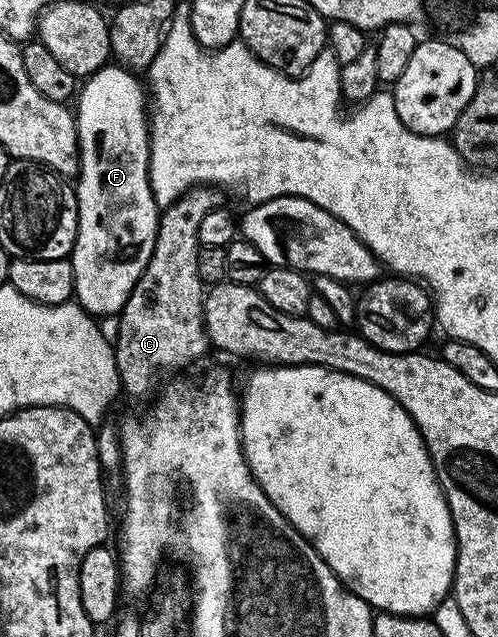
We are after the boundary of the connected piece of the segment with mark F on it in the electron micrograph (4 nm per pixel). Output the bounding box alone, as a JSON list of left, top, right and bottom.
[72,64,160,316]

